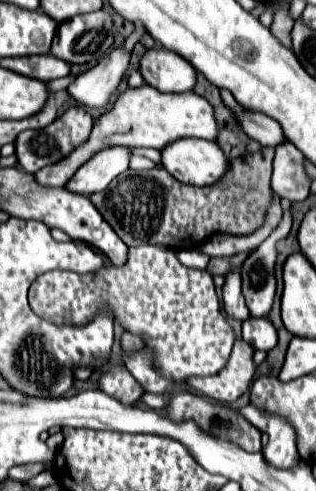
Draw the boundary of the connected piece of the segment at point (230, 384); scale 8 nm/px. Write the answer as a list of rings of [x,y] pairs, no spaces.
[[[239,340],[235,342],[223,372],[205,378],[189,378],[187,382],[217,402],[235,402],[253,382],[253,352],[255,350],[249,344]]]

